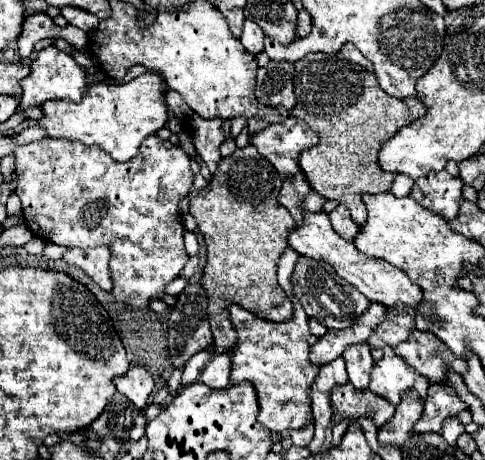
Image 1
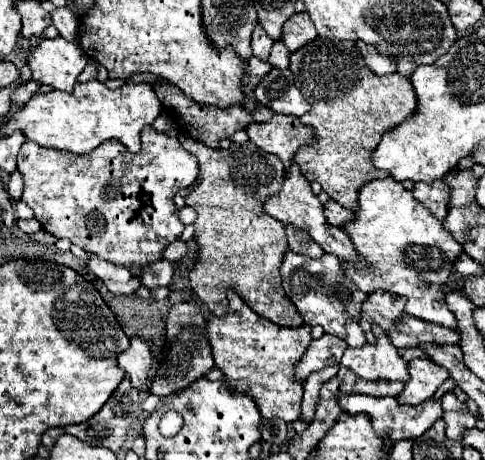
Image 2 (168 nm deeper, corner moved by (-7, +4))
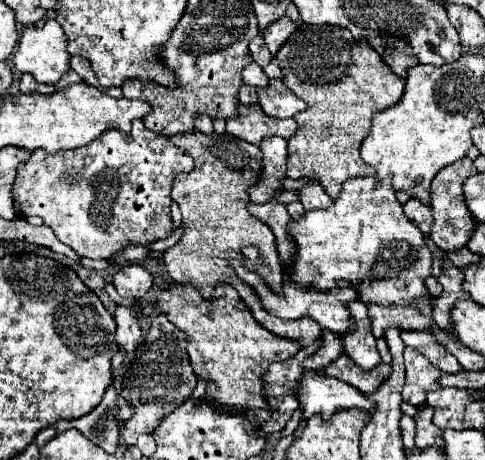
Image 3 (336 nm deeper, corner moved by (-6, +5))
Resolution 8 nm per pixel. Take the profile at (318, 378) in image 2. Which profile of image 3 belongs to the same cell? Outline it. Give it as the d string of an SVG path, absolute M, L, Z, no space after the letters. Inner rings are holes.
M324 331L324 333L320 335L320 339L322 339L322 345L320 345L310 357L304 359L304 369L314 369L314 371L318 371L318 369L326 367L326 363L332 363L332 361L344 351L338 333Z

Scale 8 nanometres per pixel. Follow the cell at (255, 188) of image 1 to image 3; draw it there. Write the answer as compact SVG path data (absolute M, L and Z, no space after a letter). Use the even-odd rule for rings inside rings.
M200 131L174 135L172 143L176 147L184 147L192 155L194 169L190 173L180 173L174 179L172 193L170 193L172 201L180 205L184 233L182 233L182 239L162 255L168 275L176 283L182 283L182 285L188 283L196 287L196 291L204 299L206 295L212 293L216 283L228 283L236 287L242 301L250 307L254 319L264 329L268 329L276 337L294 339L302 347L312 345L320 337L322 327L318 327L316 323L310 323L310 319L284 321L284 319L278 319L276 315L270 315L268 311L262 311L258 299L254 299L254 291L250 291L250 287L242 287L242 283L238 283L238 277L228 265L230 259L242 259L246 265L250 265L250 261L240 253L240 249L246 245L258 245L262 253L260 255L262 265L252 267L252 271L258 271L266 279L266 283L270 283L270 287L282 287L282 267L278 263L274 233L268 225L254 219L248 211L248 203L250 203L248 189L258 181L258 175L262 171L262 153L258 151L258 147L244 139L234 139L234 137L214 139Z

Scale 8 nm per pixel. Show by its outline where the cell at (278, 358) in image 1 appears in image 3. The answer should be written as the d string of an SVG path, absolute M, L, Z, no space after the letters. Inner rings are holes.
M220 283L210 299L204 299L190 285L174 285L156 295L156 309L164 313L174 327L186 333L190 365L198 379L206 381L206 397L230 409L268 409L262 397L262 371L274 361L290 359L298 353L298 343L270 335L250 313L242 299L226 297L234 287Z

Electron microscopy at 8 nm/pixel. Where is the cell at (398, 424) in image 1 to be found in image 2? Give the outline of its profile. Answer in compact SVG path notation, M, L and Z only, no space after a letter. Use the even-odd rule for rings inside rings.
M419 358L409 362L409 372L411 380L397 396L399 404L411 404L411 406L421 404L423 400L431 398L435 390L449 378L445 368L439 368L431 360L419 360Z

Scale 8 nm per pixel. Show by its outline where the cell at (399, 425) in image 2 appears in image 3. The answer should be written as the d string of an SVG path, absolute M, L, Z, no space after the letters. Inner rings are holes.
M316 371L302 373L296 399L300 403L302 419L312 415L322 415L328 419L334 415L334 411L338 411L338 407L362 407L368 413L374 409L368 397L364 397L360 391L354 391L354 387L338 383L338 379L318 375Z

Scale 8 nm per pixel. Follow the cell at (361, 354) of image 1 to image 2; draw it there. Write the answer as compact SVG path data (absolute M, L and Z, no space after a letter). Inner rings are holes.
M287 250L285 260L281 264L281 278L285 294L297 306L305 324L323 326L325 332L345 338L351 348L361 348L367 344L367 338L359 326L359 318L361 318L361 306L369 294L359 290L347 276L343 276L337 256L323 254L321 258L313 260L309 256L293 254Z

